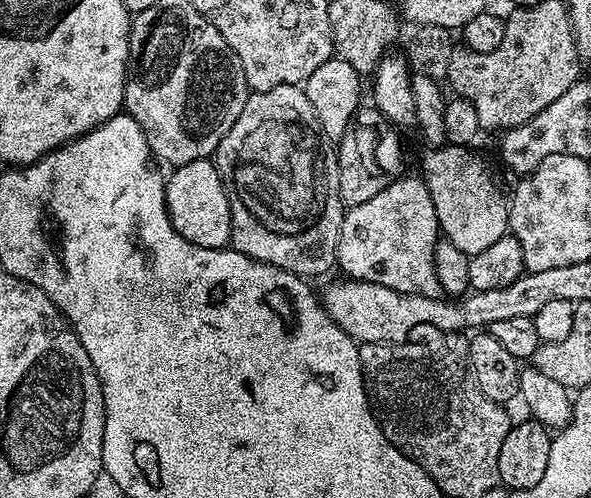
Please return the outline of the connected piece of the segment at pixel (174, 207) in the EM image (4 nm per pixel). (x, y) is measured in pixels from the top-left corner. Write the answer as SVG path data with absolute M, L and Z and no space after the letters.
M213 160L193 161L177 166L171 177L165 178L166 210L172 219L172 227L188 243L196 243L209 249L224 249L230 245L232 215L224 183L218 174Z

